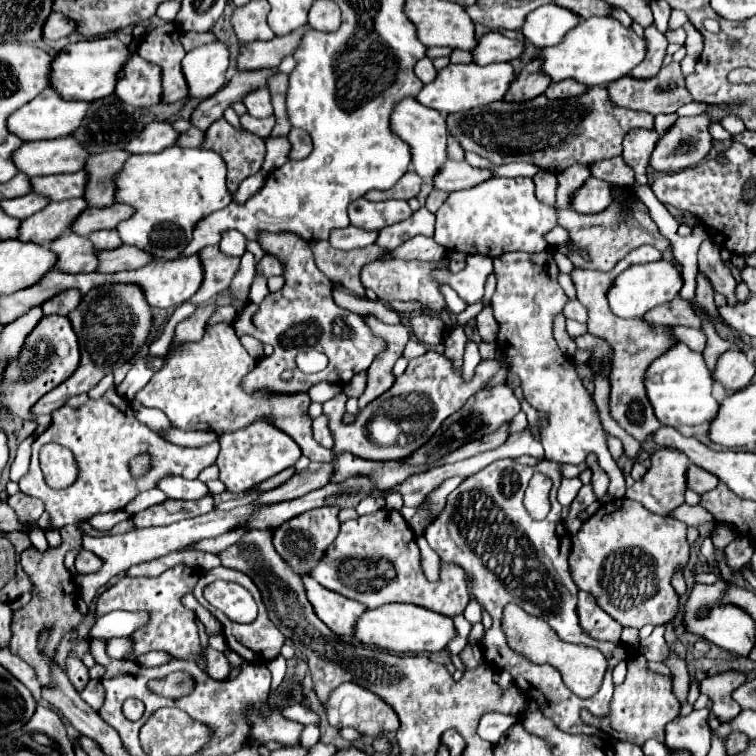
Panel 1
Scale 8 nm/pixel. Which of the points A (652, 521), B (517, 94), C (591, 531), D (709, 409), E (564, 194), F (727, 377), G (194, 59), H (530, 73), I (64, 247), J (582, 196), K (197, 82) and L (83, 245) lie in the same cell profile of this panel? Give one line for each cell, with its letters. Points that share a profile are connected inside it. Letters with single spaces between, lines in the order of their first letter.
A C
B H
D
E
F
G K
I L
J

